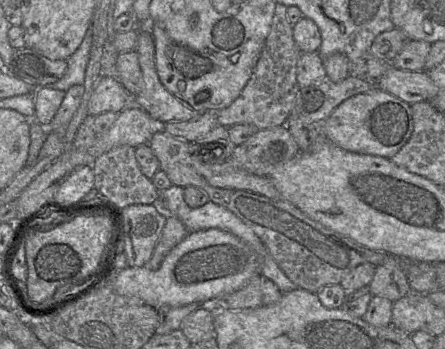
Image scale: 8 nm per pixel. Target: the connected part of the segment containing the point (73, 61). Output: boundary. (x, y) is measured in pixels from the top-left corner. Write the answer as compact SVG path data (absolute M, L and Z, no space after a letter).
M92 23L78 49L66 60L67 70L57 82L47 85L52 89L67 90L74 85L83 85L92 44Z

